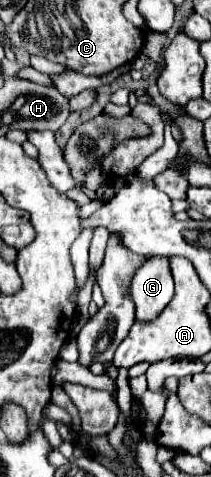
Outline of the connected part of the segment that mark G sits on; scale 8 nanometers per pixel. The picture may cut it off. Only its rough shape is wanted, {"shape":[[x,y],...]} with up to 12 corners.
{"shape":[[166,258],[130,280],[137,321],[153,320],[174,296]]}

